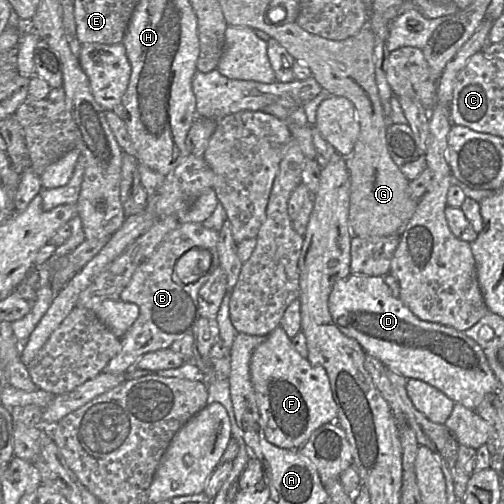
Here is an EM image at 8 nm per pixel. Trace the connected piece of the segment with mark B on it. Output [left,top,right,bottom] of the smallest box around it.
[103,222,219,373]

